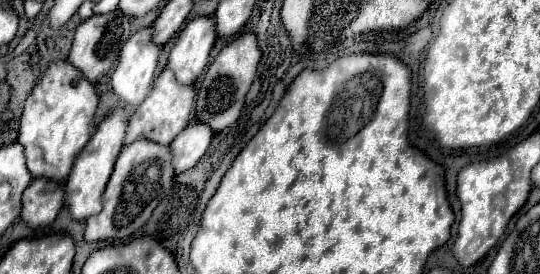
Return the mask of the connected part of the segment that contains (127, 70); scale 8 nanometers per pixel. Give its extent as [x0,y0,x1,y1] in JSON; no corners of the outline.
[112,28,160,108]

